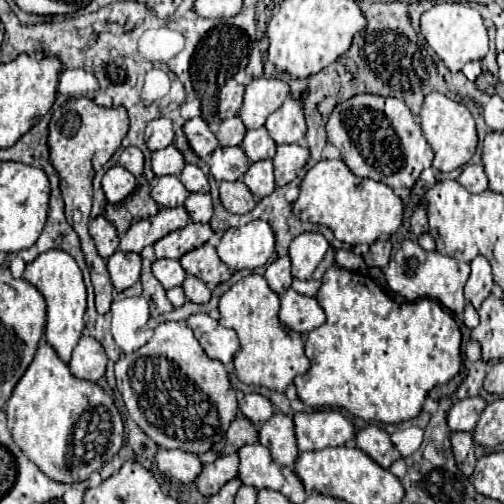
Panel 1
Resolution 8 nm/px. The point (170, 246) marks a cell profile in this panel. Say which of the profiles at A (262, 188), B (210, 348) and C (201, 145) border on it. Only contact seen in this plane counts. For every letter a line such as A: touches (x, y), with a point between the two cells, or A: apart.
A: apart
B: apart
C: apart

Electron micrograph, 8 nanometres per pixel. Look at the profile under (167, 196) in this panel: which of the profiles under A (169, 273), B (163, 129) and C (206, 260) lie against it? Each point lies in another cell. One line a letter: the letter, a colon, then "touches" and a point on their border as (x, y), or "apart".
A: apart
B: apart
C: apart

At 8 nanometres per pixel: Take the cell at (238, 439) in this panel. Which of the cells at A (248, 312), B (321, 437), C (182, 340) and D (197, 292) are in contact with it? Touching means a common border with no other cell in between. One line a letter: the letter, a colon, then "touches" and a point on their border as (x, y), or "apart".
A: apart
B: apart
C: touches (224, 433)
D: apart

